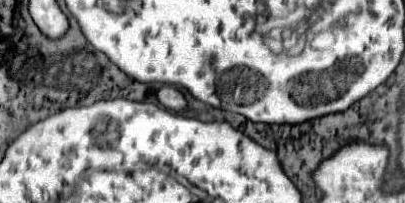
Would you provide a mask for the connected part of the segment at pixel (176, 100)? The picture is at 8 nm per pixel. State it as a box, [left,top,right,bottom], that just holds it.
[157,87,187,113]

